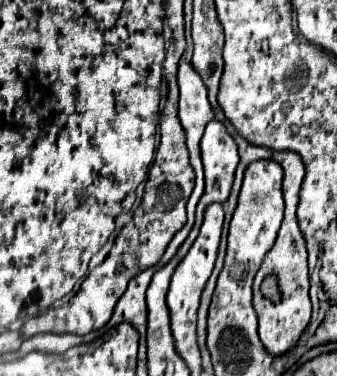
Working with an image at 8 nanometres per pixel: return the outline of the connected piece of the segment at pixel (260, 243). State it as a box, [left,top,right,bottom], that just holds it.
[209,160,283,330]

